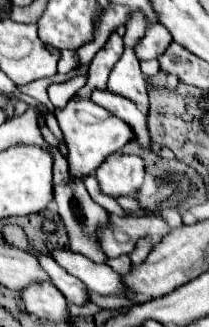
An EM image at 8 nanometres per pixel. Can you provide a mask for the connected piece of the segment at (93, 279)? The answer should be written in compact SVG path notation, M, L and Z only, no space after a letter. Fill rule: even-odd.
M55 249L51 257L73 277L83 281L87 289L95 293L125 293L125 285L121 285L121 275L113 273L105 263L93 263L85 255L75 253L71 249Z

